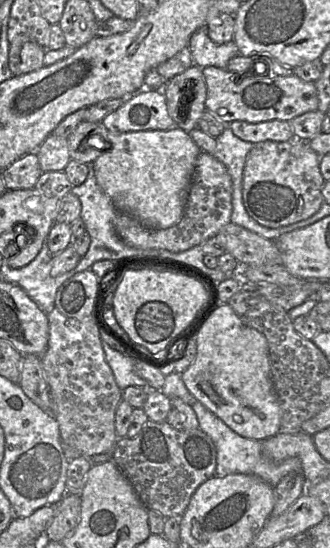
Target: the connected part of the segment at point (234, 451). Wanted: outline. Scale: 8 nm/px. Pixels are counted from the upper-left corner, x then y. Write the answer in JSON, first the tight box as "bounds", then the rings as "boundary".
{"bounds":[161,372,302,487],"boundary":[[[173,372],[165,376],[161,392],[168,398],[178,397],[182,399],[195,411],[199,423],[199,429],[212,439],[216,447],[217,463],[215,476],[225,477],[230,474],[255,475],[266,481],[272,487],[275,487],[283,477],[290,473],[302,474],[302,464],[299,458],[291,457],[278,462],[272,461],[266,458],[261,452],[262,440],[247,439],[234,432],[188,391],[183,383],[181,374]]]}

